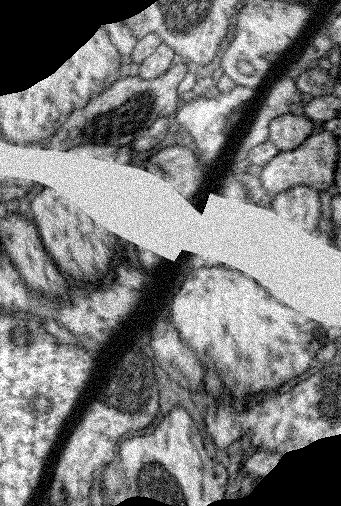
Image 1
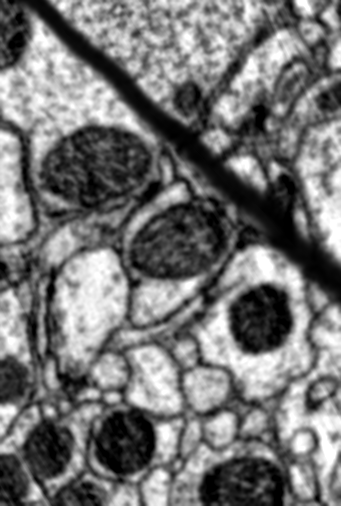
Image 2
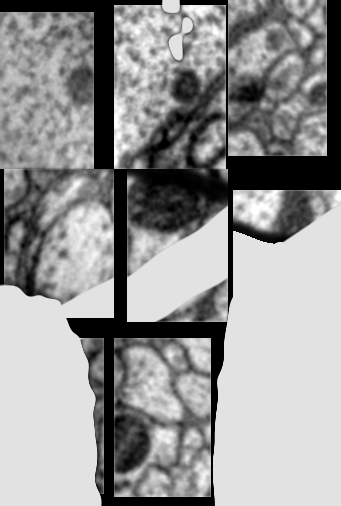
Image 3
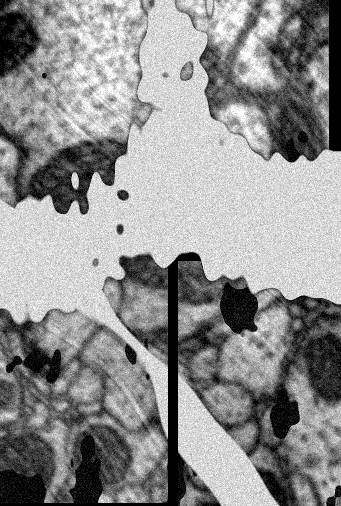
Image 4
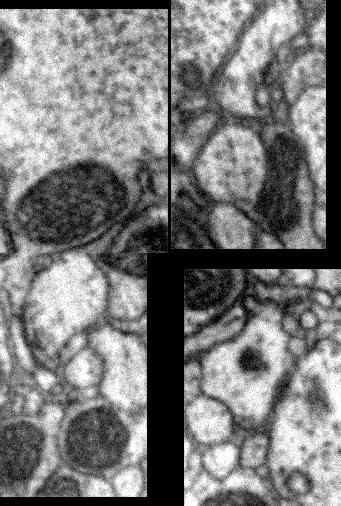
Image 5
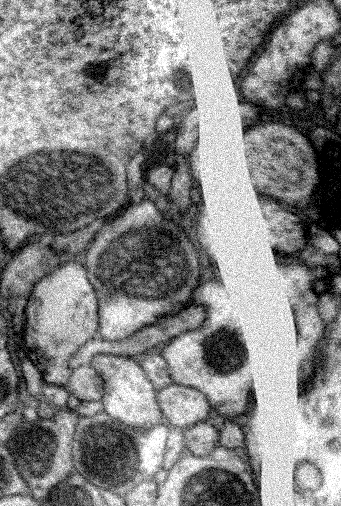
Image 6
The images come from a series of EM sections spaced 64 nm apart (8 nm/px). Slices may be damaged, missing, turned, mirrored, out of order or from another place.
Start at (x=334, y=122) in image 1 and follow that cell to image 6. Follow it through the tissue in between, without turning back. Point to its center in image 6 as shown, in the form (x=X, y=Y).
(x=175, y=442)

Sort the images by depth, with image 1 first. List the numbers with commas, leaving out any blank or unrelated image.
1, 3, 2, 6, 5, 4

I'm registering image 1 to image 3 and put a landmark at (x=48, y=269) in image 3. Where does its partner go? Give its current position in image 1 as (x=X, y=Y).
(x=242, y=351)

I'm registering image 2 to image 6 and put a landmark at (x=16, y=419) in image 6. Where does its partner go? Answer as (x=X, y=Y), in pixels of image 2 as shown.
(x=31, y=418)

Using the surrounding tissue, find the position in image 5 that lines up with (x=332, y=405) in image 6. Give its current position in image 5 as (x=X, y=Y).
(x=316, y=421)

